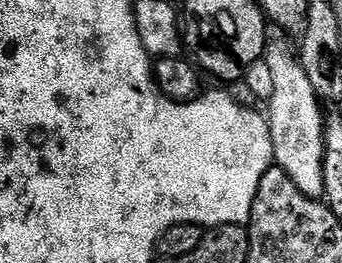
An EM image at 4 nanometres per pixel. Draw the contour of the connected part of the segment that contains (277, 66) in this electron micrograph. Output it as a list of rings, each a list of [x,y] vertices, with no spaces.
[[[272,38],[268,42],[265,60],[273,79],[273,95],[269,100],[271,108],[265,111],[265,118],[271,130],[273,153],[275,154],[274,166],[282,167],[286,175],[293,181],[293,185],[297,185],[297,189],[301,189],[301,193],[312,197],[322,196],[325,144],[323,144],[323,115],[319,112],[320,96],[313,89],[298,54],[292,48],[290,51],[281,40]]]

